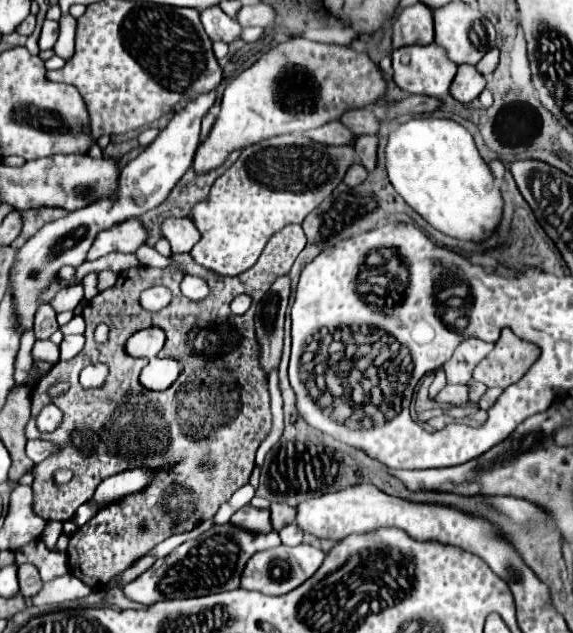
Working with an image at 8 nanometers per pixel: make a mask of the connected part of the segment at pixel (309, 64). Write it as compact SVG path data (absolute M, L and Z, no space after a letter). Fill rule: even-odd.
M294 35L264 53L254 65L228 79L220 103L220 115L210 135L196 151L194 169L196 173L210 171L222 165L234 149L284 133L302 133L322 123L336 121L348 109L374 103L384 95L384 91L386 81L382 79L378 65L374 65L366 53Z

